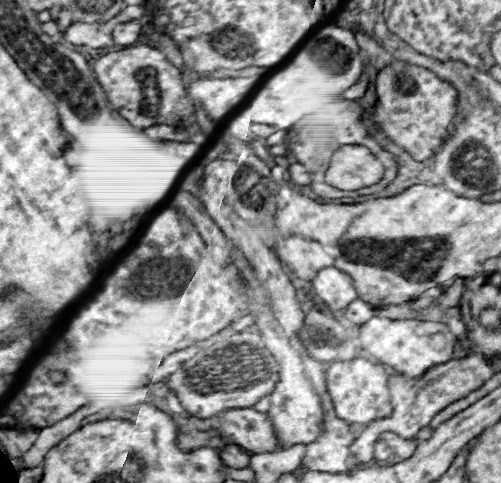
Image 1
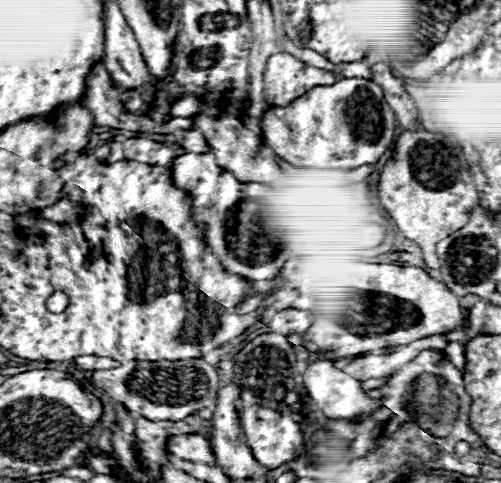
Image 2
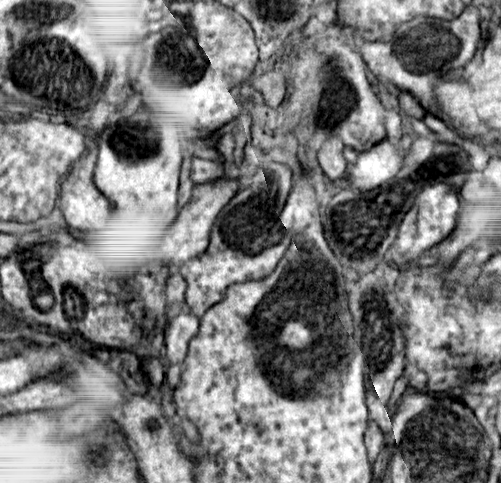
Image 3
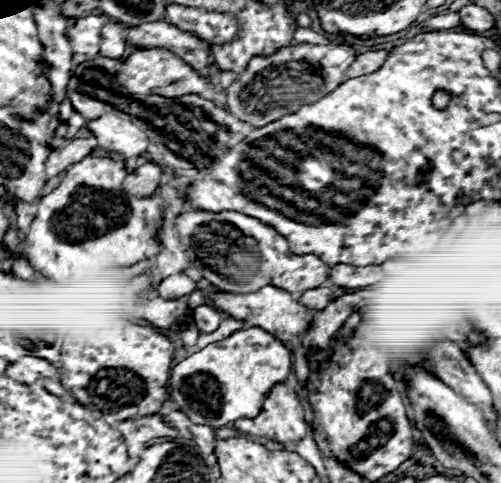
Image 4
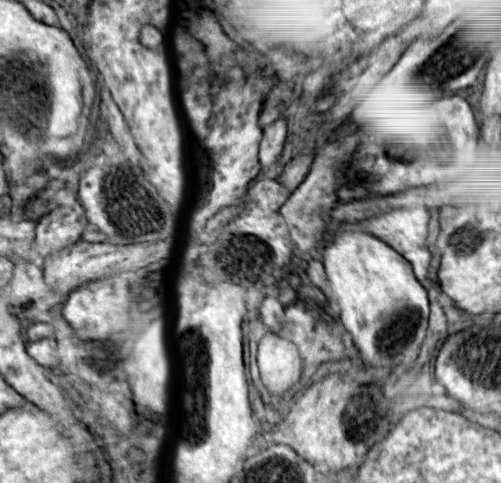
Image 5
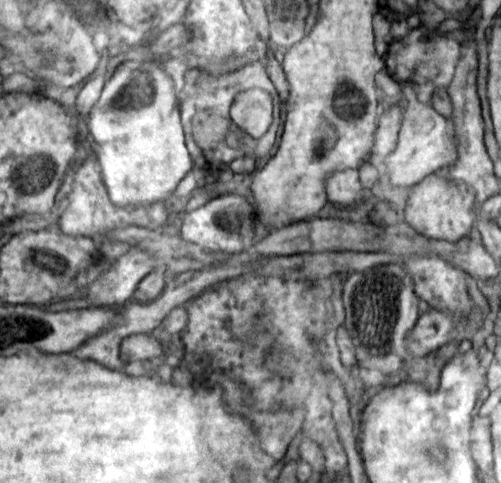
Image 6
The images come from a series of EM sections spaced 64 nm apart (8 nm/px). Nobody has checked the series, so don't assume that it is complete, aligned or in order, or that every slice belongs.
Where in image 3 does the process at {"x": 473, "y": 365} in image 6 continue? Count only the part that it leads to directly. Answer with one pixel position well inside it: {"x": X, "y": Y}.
{"x": 437, "y": 456}

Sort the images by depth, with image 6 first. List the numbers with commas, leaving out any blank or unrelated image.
6, 1, 5, 2, 4, 3

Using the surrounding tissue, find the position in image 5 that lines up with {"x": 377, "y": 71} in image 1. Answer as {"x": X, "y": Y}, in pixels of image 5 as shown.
{"x": 372, "y": 396}

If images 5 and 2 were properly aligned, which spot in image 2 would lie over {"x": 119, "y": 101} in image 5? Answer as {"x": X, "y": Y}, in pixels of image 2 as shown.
{"x": 89, "y": 351}

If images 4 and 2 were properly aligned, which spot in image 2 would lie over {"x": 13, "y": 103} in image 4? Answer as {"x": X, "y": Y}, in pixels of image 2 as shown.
{"x": 426, "y": 459}

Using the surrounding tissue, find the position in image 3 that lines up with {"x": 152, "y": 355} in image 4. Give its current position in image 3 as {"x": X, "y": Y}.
{"x": 198, "y": 105}

